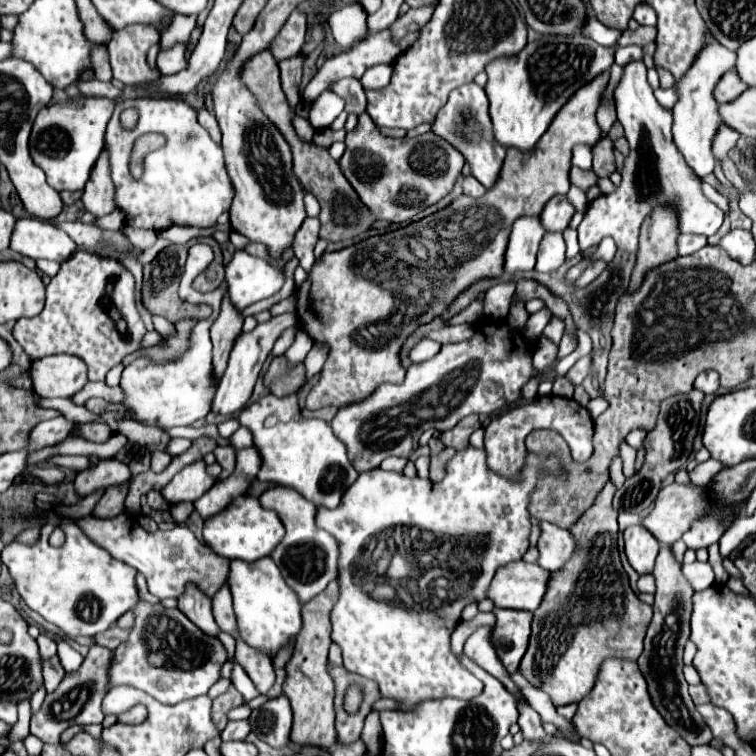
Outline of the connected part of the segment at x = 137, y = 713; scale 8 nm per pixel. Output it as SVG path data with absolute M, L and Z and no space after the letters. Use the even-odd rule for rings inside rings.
M135 705L135 707L131 707L129 711L125 711L125 713L121 713L119 717L133 717L133 723L137 725L141 725L143 721L145 721L145 717L147 717L147 707L145 705Z

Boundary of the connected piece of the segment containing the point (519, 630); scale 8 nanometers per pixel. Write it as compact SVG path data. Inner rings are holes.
M493 609L497 615L495 623L495 647L499 649L499 657L509 673L519 669L523 653L527 651L533 613L515 611L515 609Z

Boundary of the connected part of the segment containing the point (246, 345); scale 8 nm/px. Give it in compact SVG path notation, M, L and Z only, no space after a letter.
M284 313L257 325L251 332L241 333L241 337L235 341L235 347L233 347L231 357L229 357L229 365L221 377L221 383L219 383L215 401L213 401L213 413L215 415L233 415L245 407L245 403L249 401L249 397L253 393L253 385L259 377L263 361L267 359L269 351L273 349L275 339L278 339L285 329L294 326L297 322L296 313Z

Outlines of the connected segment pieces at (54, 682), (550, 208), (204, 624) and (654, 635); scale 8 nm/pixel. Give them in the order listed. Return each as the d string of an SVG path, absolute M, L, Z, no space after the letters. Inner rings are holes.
M53 657L53 659L47 659L43 663L43 671L45 671L43 673L43 677L45 677L45 691L53 693L59 687L59 683L61 683L61 679L65 675L65 669L59 665L59 659Z
M553 197L545 205L539 219L541 219L545 233L563 233L569 227L573 213L575 213L575 209L571 207L571 203L565 197Z
M189 583L177 601L179 601L177 607L195 625L199 625L199 629L203 629L203 633L213 633L213 635L219 633L219 627L215 625L215 619L213 619L213 607L211 607L213 599L207 593L203 593L197 585Z
M661 547L655 569L653 569L657 591L653 605L653 621L649 623L645 635L645 651L639 657L639 669L649 685L649 695L655 709L667 721L669 727L679 731L679 735L689 745L701 745L711 741L711 729L695 709L695 703L687 691L687 681L683 677L683 649L689 639L689 617L691 617L691 597L693 589L685 581L679 563L673 559L669 547Z

